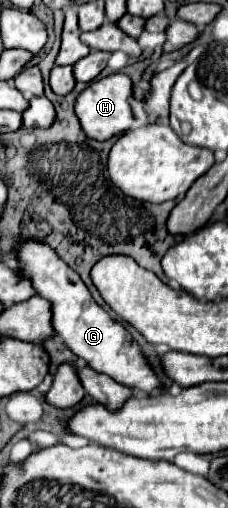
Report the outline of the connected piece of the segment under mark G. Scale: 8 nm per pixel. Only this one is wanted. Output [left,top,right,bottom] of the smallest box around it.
[17,241,163,393]

